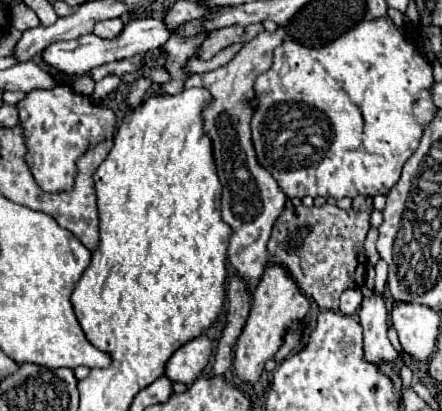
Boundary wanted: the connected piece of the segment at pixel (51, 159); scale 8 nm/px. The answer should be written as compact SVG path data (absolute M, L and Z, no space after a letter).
M54 86L48 90L30 90L26 94L26 98L16 104L16 108L18 108L18 118L20 118L20 128L24 132L26 148L28 148L24 160L30 168L36 184L44 192L68 192L68 190L72 190L74 178L78 174L78 168L76 168L78 158L84 156L90 146L96 146L104 140L110 140L114 136L114 130L116 130L116 114L112 108L102 106L102 104L94 104L90 100L90 96L80 96L70 86Z

